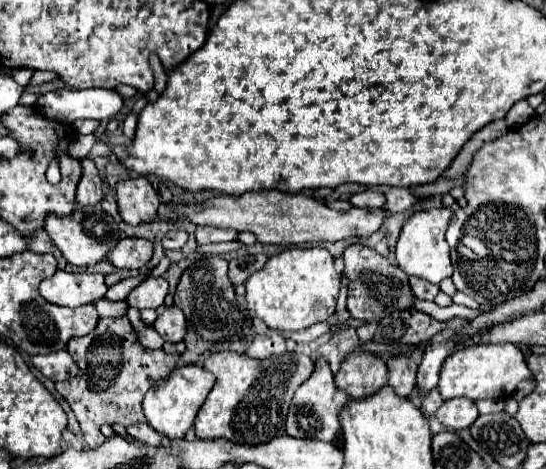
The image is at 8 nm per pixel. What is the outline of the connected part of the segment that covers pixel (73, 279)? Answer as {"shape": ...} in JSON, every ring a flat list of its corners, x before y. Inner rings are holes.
{"shape":[[64,270,42,280,38,288,44,300,68,308,94,304,106,294,106,290,104,274,72,274]]}

